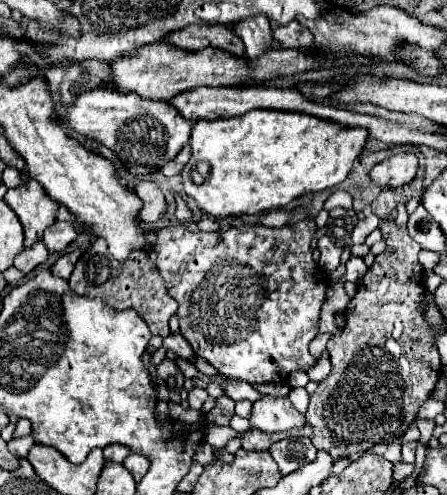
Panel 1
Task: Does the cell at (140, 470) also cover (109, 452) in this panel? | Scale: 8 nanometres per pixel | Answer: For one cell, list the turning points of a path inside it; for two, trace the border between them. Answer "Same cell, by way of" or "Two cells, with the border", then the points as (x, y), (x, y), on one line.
Two cells, with the border (123, 464), (124, 459), (127, 459), (128, 455), (131, 455), (133, 452)

